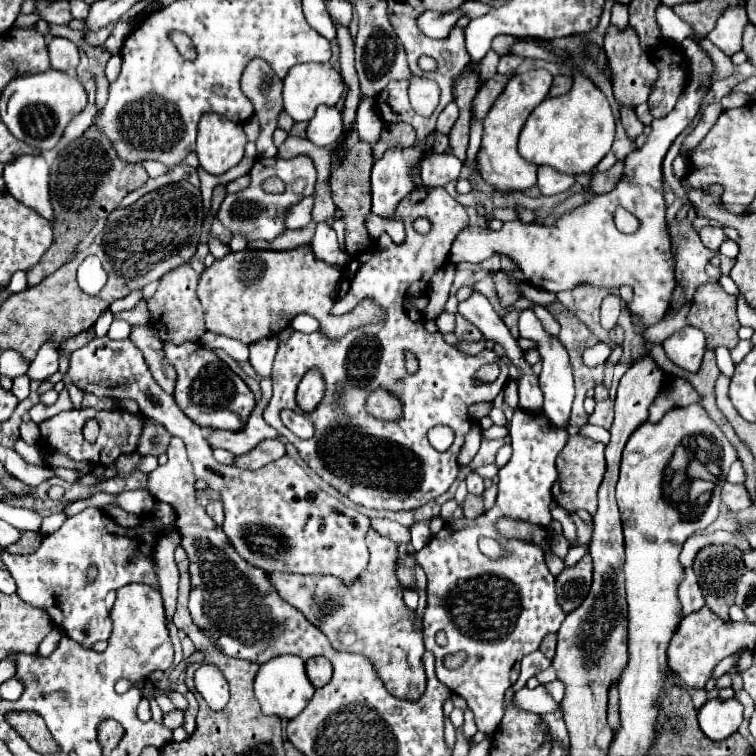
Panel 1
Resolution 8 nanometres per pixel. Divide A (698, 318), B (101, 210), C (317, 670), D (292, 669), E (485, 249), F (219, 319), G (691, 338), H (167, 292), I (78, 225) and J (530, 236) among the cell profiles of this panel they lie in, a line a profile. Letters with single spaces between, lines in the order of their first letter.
A
B I
C
D
E J
F
G
H

